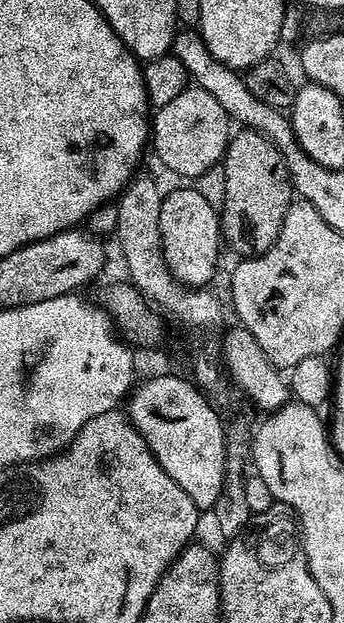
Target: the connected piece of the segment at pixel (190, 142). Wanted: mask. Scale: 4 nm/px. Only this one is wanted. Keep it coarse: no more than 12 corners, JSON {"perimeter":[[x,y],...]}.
{"perimeter":[[188,86],[158,107],[151,148],[197,179],[222,161],[231,121]]}

